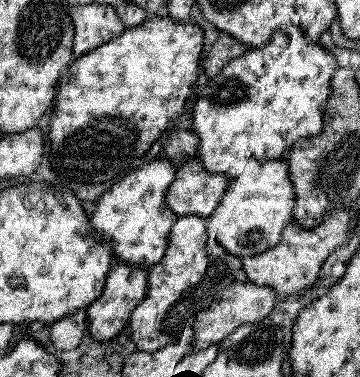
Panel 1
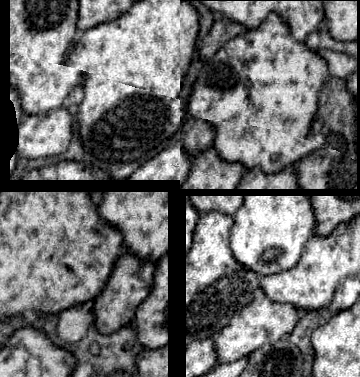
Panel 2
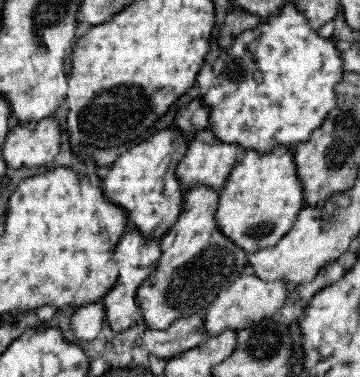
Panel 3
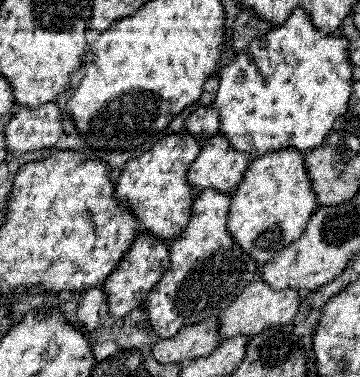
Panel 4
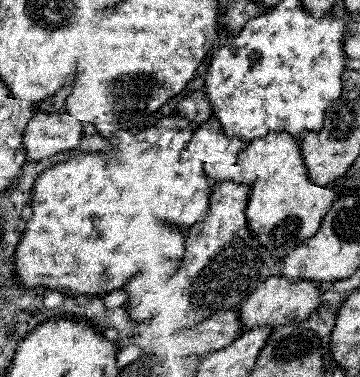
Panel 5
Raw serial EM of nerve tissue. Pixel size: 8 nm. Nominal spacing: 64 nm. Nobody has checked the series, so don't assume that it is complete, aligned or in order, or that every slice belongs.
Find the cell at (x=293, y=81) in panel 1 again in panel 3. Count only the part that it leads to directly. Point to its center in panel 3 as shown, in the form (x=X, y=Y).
(x=276, y=85)

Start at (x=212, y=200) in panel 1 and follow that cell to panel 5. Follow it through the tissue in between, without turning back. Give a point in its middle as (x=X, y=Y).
(x=211, y=153)

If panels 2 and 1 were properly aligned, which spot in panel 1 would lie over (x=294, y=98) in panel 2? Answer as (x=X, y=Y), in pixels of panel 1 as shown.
(x=311, y=92)

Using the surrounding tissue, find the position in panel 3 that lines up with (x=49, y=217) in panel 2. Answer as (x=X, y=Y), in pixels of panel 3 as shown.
(x=55, y=220)

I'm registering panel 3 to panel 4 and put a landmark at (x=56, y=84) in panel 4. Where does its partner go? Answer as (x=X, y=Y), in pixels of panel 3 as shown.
(x=60, y=94)

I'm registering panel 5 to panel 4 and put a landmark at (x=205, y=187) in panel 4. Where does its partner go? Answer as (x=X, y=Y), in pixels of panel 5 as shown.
(x=216, y=183)

